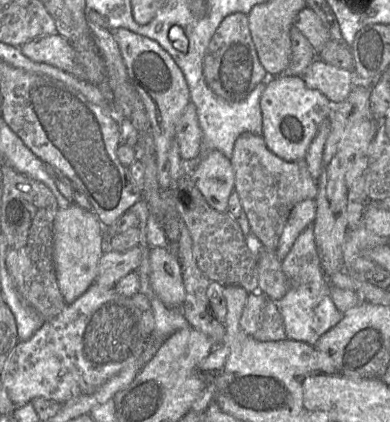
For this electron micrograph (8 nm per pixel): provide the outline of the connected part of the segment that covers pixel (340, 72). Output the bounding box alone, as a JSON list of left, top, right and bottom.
[305,58,354,102]

